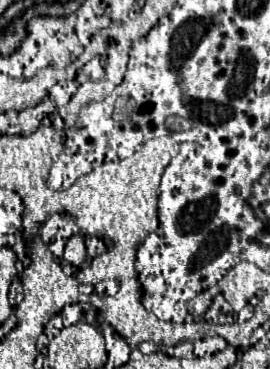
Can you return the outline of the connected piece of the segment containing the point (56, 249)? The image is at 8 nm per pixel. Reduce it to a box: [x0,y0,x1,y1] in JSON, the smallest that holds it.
[41,213,79,273]

